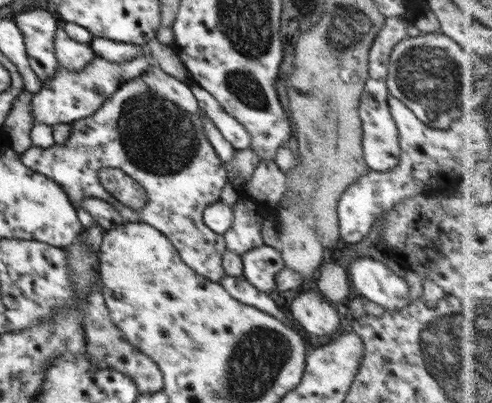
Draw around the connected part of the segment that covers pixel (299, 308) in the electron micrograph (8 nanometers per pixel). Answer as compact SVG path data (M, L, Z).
M306 292L292 301L290 312L296 318L296 322L316 336L334 334L340 326L338 312L328 304L328 300L320 294Z

